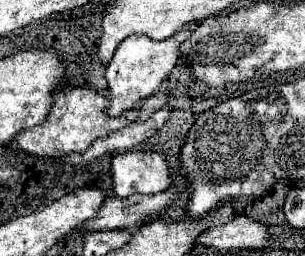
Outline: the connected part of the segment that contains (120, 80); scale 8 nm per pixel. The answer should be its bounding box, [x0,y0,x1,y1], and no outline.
[105,29,191,117]

